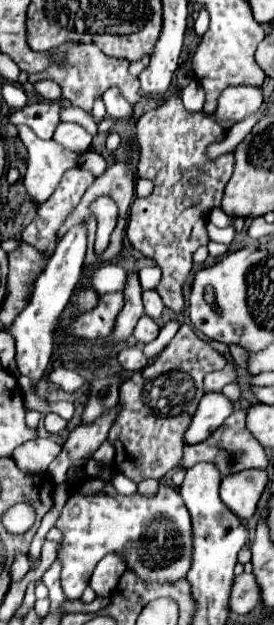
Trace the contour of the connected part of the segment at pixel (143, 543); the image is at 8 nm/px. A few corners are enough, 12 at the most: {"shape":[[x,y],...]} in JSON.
{"shape":[[74,486],[56,524],[62,590],[78,600],[104,554],[148,582],[192,566],[174,486],[122,496]]}

